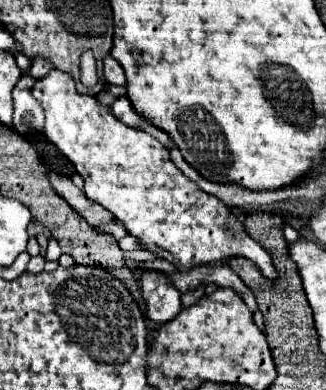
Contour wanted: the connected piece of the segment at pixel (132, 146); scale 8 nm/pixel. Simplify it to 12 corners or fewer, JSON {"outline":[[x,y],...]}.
{"outline":[[69,72],[31,94],[47,140],[179,270],[269,252]]}

